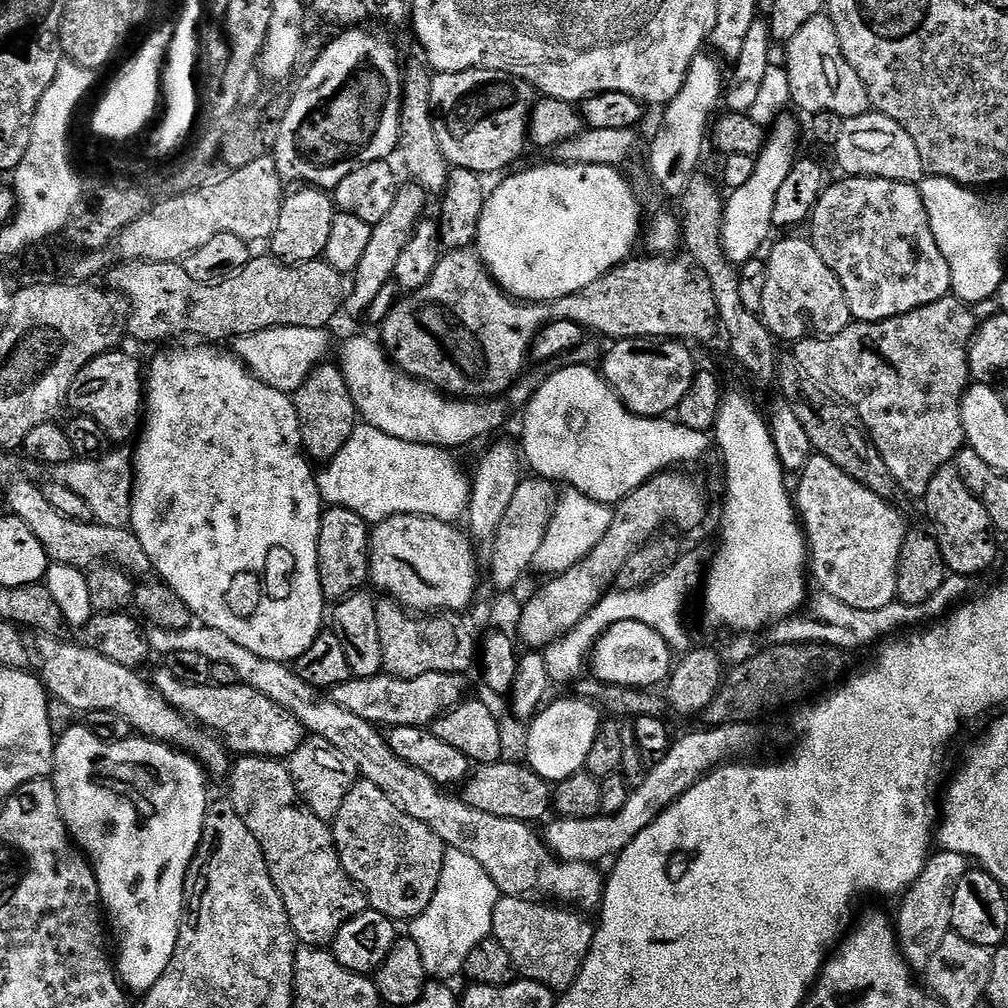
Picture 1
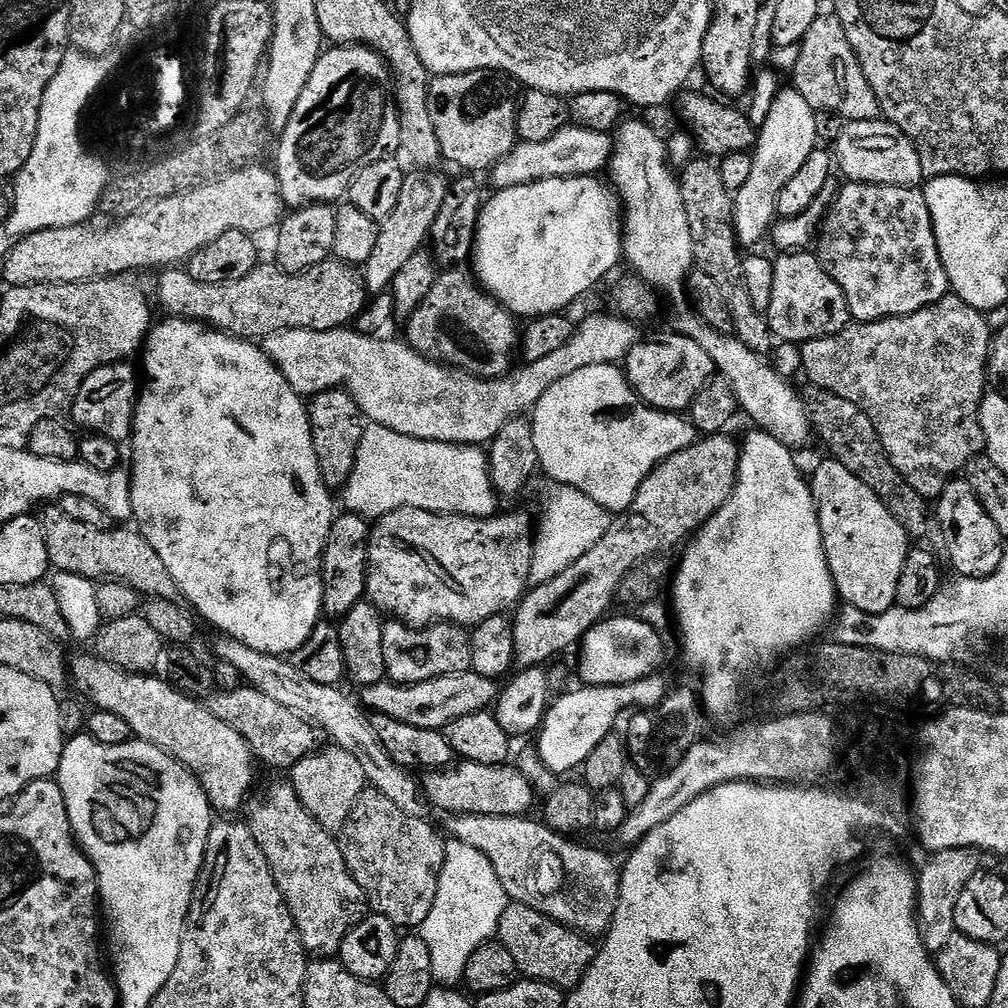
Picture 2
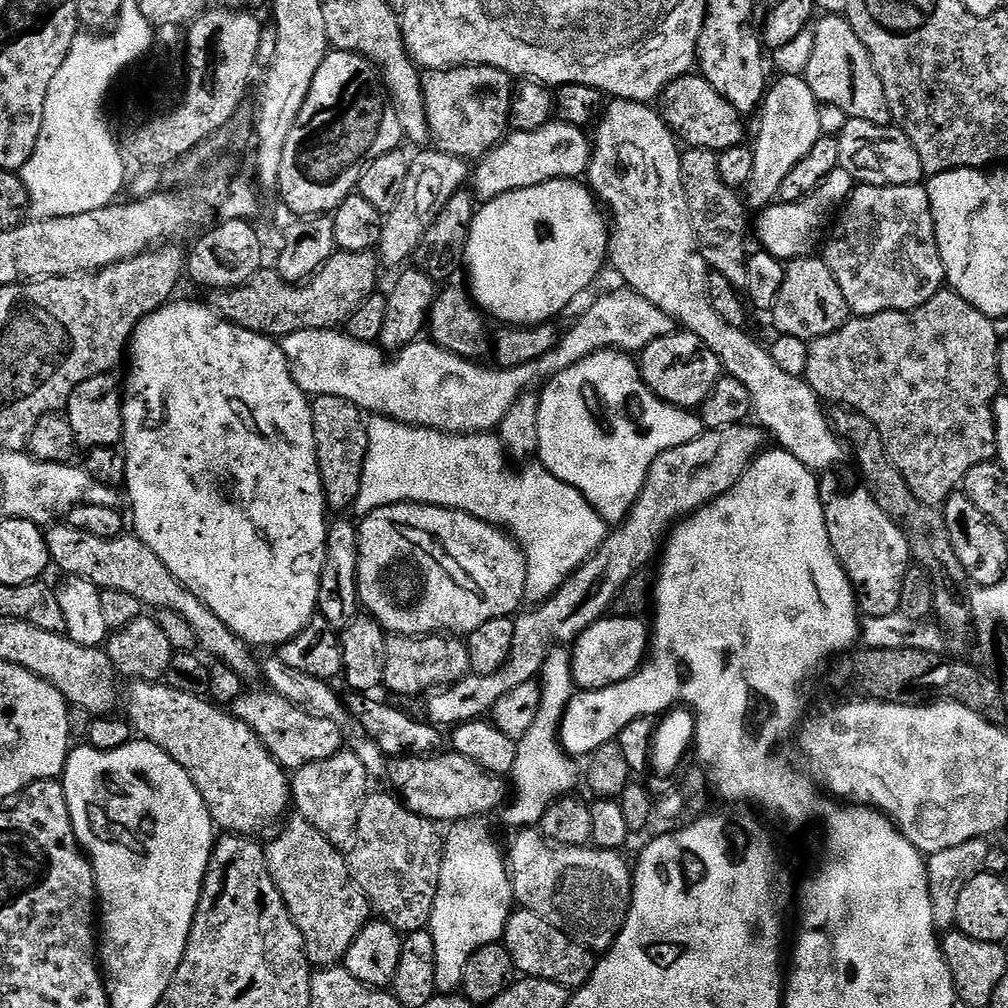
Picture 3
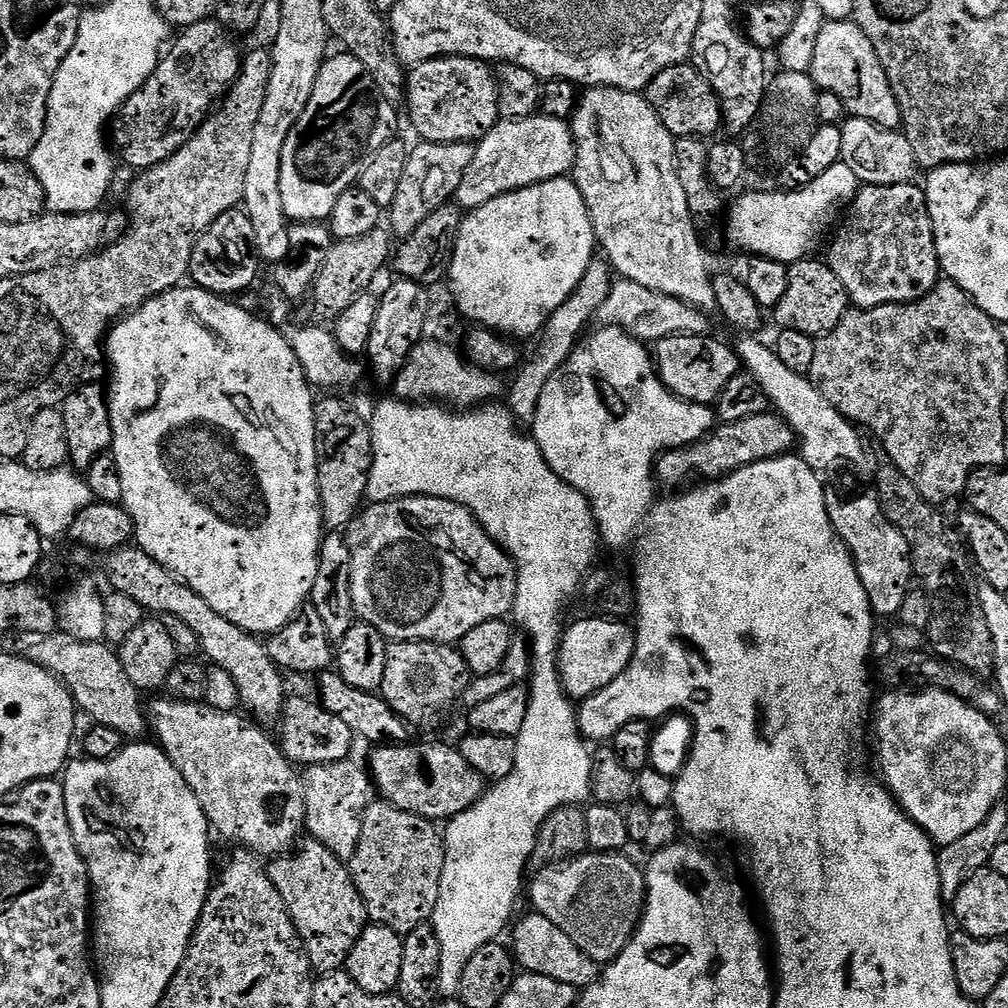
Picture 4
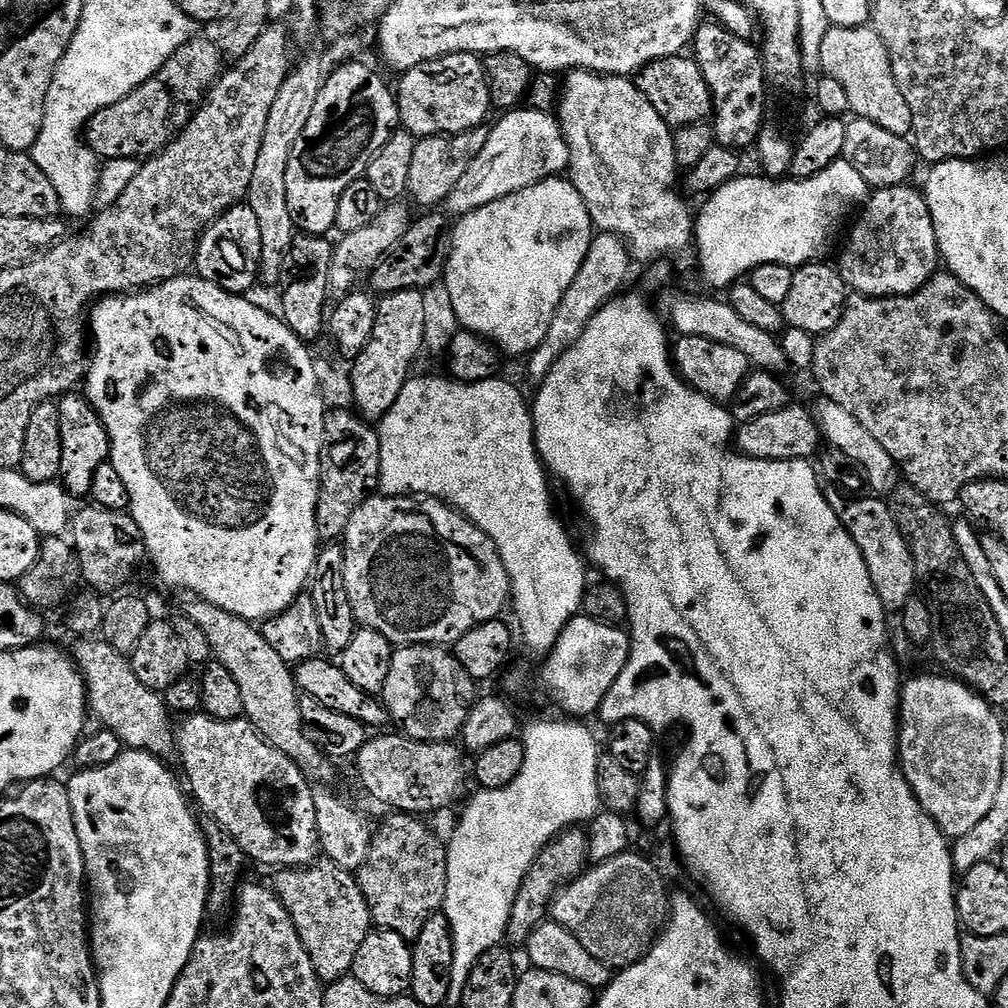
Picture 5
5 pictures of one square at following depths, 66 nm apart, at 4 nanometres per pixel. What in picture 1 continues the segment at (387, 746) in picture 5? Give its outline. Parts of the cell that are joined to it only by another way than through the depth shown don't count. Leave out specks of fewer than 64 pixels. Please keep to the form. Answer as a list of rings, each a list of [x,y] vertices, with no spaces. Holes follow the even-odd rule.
[[[504,763],[477,767],[462,785],[462,799],[474,806],[474,810],[482,810],[482,814],[494,814],[498,818],[537,822],[548,811],[551,813],[554,808],[553,785],[523,763]]]

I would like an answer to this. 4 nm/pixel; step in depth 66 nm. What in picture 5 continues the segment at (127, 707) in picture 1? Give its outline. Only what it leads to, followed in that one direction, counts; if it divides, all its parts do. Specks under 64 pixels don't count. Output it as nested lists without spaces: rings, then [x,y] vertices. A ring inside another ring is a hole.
[[[188,714],[175,725],[178,760],[184,763],[188,775],[187,787],[196,795],[195,803],[209,812],[211,819],[224,829],[243,850],[249,861],[269,864],[272,870],[303,868],[318,856],[320,839],[316,833],[316,801],[313,785],[304,771],[286,754],[273,748],[249,720],[215,720],[213,716]]]

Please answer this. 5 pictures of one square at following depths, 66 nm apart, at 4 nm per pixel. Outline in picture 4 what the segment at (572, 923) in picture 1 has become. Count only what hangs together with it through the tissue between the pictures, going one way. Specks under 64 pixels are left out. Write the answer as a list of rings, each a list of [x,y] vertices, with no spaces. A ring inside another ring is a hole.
[[[539,914],[524,916],[515,921],[512,932],[510,951],[516,958],[517,965],[524,972],[542,974],[542,978],[554,978],[554,982],[566,982],[566,986],[574,986],[577,990],[591,989],[602,975],[601,965],[594,962],[594,958],[587,956],[574,942],[570,942],[567,934],[562,934],[550,918]]]

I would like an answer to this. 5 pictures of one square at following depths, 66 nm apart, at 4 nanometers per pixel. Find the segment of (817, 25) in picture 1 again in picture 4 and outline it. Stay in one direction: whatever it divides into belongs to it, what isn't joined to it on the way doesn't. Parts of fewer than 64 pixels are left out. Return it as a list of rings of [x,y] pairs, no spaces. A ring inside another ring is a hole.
[[[851,19],[828,20],[818,34],[810,71],[820,92],[829,92],[842,98],[842,106],[849,117],[865,120],[880,128],[901,127],[900,107],[894,98],[890,78],[882,70],[882,62],[866,34]]]

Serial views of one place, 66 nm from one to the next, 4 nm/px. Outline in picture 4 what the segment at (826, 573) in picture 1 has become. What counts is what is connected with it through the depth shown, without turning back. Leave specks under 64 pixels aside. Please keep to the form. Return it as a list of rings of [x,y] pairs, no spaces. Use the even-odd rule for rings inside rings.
[[[828,486],[825,487],[824,497],[830,522],[841,542],[848,547],[854,566],[858,570],[858,578],[862,578],[862,586],[866,586],[873,613],[880,618],[899,617],[902,602],[906,602],[906,594],[914,584],[912,551],[906,538],[902,538],[899,530],[885,518],[875,495],[856,496],[853,500],[847,500]]]

